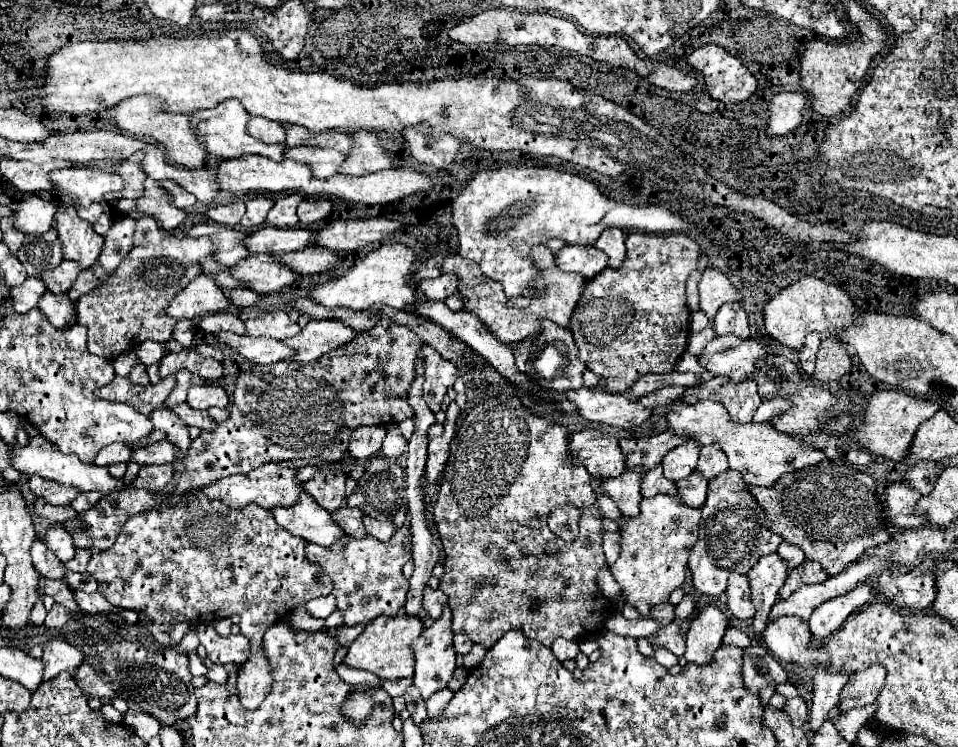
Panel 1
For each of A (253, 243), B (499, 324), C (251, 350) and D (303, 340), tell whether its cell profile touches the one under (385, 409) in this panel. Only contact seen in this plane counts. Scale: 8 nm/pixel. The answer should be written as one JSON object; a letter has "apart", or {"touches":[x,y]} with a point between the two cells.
{"A":"apart","B":"apart","C":{"touches":[271,363]},"D":{"touches":[325,353]}}

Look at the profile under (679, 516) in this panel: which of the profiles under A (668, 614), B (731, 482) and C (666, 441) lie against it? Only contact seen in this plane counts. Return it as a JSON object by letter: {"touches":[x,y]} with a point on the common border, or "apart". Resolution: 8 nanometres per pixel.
{"A":{"touches":[655,605]},"B":{"touches":[697,531]},"C":"apart"}

